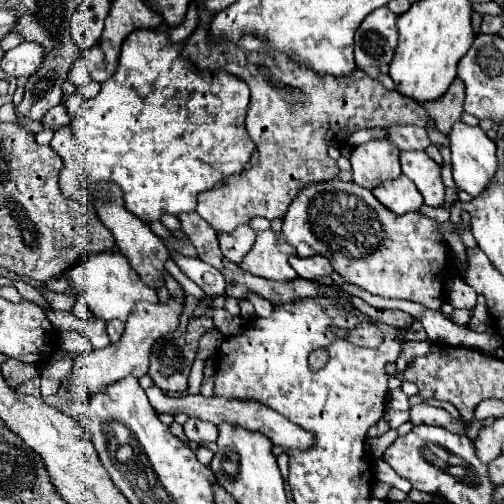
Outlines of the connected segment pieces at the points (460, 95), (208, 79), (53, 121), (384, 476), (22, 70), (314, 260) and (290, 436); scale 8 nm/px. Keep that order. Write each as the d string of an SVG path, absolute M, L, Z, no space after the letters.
M456 79L450 89L436 101L426 103L424 107L428 109L430 117L436 121L436 127L440 133L448 135L448 131L452 129L452 125L456 121L460 121L462 115L462 105L464 105L464 83L460 79Z
M132 31L122 43L116 73L102 83L102 91L96 97L84 101L74 119L74 135L84 143L80 163L86 175L86 185L96 181L118 183L124 191L126 209L144 223L158 221L162 213L180 215L194 211L198 193L240 173L256 149L246 131L250 101L248 85L222 69L198 71L182 55L182 47L182 43L172 43L164 31Z
M64 105L52 107L52 111L48 111L48 115L44 115L44 119L42 119L44 129L60 129L68 123L70 123L70 115L68 115Z
M382 459L374 461L374 475L376 475L378 481L388 483L388 485L392 485L392 487L404 491L404 493L408 493L408 491L412 489L412 485L408 483L408 479L402 479L402 477L400 477L388 463L384 463Z
M24 41L22 45L6 51L2 59L2 71L12 77L30 77L38 71L44 59L44 49L38 43Z
M292 255L290 263L302 279L314 279L314 277L324 277L324 275L332 273L330 261L322 255L312 255L312 257L306 257L306 259L302 259L298 255Z
M150 387L146 389L146 395L150 399L150 405L156 409L156 413L184 413L188 417L198 417L202 421L210 421L214 425L218 423L232 423L232 425L240 425L244 429L252 429L252 431L260 431L266 437L272 439L274 445L280 445L284 449L298 449L298 451L308 451L314 447L314 435L304 431L302 427L298 427L296 423L280 417L276 411L272 411L270 407L256 403L256 401L236 401L236 399L222 399L222 397L204 397L204 395L184 395L184 397L166 397L164 391L160 391L158 387Z

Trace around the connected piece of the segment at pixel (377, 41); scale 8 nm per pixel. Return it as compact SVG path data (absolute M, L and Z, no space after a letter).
M388 7L374 9L358 27L354 37L354 57L356 65L362 67L382 67L394 57L398 43L396 15Z

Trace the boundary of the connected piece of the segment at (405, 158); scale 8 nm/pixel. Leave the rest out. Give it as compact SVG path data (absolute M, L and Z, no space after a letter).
M402 151L400 163L402 173L406 173L410 181L414 181L424 197L424 203L430 207L442 207L444 183L440 179L440 167L424 151Z

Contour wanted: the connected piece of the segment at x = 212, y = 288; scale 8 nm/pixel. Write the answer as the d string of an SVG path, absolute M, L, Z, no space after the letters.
M172 253L176 265L182 269L186 277L190 277L208 297L216 297L224 293L224 277L220 271L216 271L212 265L200 261L200 259L190 259L178 253Z

